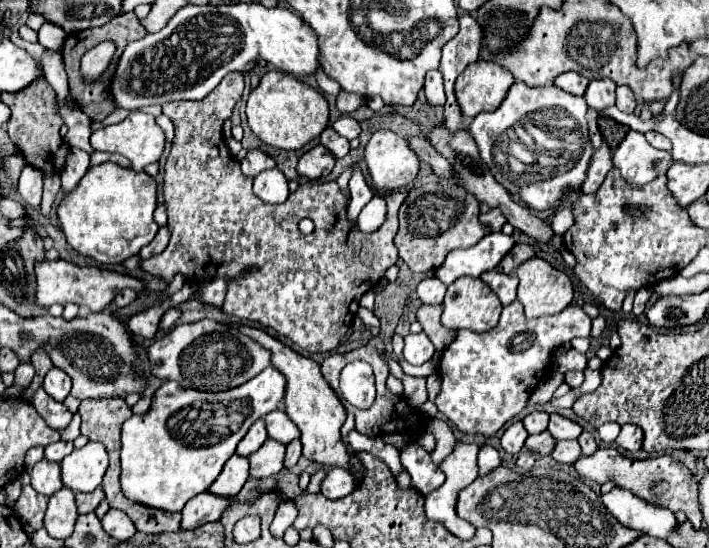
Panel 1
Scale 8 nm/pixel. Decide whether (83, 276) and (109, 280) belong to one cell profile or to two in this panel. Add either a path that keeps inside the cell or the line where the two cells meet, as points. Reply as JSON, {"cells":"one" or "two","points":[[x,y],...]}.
{"cells":"one","points":[[96,279]]}

